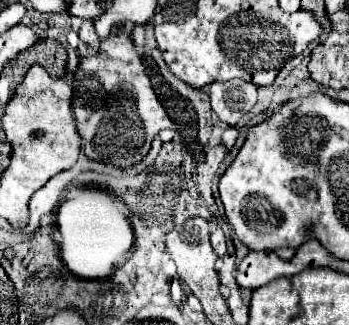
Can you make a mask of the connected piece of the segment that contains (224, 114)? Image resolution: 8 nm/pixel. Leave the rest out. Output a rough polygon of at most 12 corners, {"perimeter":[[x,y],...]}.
{"perimeter":[[241,78],[213,82],[213,112],[229,126],[257,104],[257,86]]}

